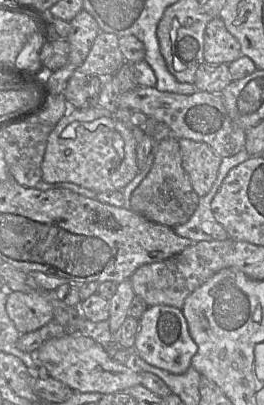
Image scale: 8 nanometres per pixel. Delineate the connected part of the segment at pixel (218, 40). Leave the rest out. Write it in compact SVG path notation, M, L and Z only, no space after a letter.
M218 16L213 17L207 24L204 33L204 61L209 64L229 64L243 56L238 40L228 32L224 21Z

